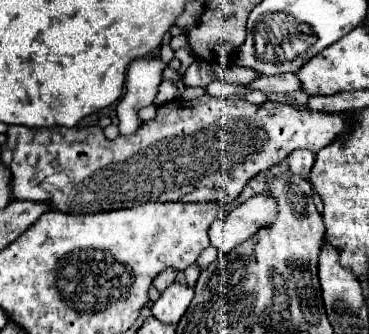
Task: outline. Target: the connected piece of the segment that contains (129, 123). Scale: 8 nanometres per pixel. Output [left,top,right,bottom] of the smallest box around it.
[117,58,167,136]

